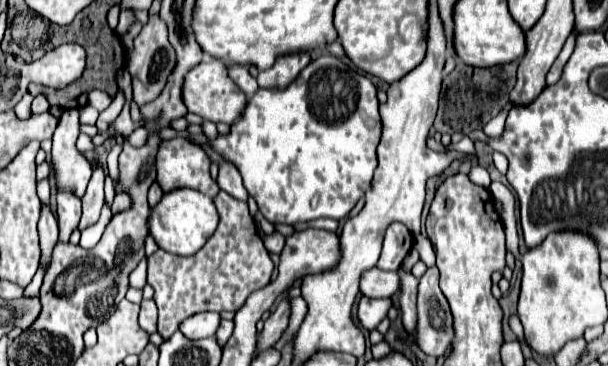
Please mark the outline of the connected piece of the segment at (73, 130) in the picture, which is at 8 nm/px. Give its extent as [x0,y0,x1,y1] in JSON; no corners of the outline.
[53,110,91,198]

